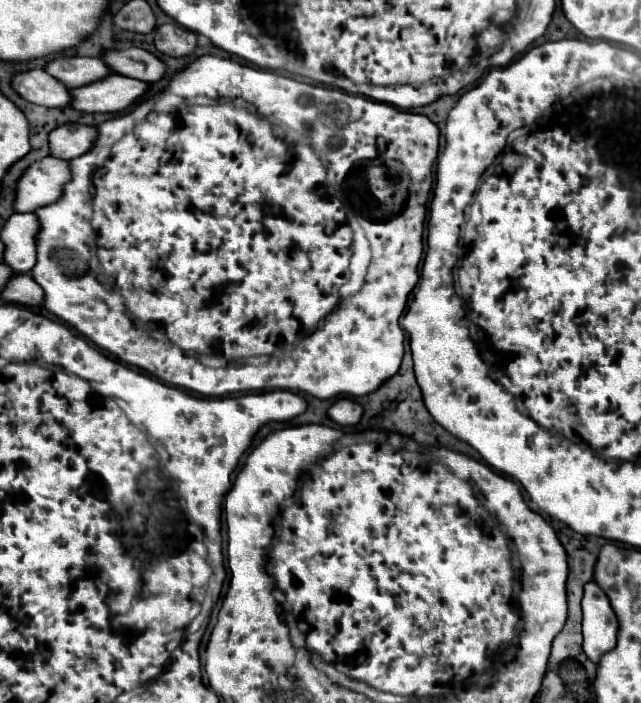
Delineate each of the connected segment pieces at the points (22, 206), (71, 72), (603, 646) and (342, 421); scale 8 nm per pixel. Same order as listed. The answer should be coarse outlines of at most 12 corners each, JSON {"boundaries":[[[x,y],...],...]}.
{"boundaries":[[[33,162],[17,180],[15,212],[61,196],[69,164]],[[61,56],[45,72],[67,88],[91,84],[111,70],[101,58]],[[595,582],[583,594],[583,652],[599,664],[617,618]],[[337,400],[327,416],[337,426],[355,426],[363,408]]]}

